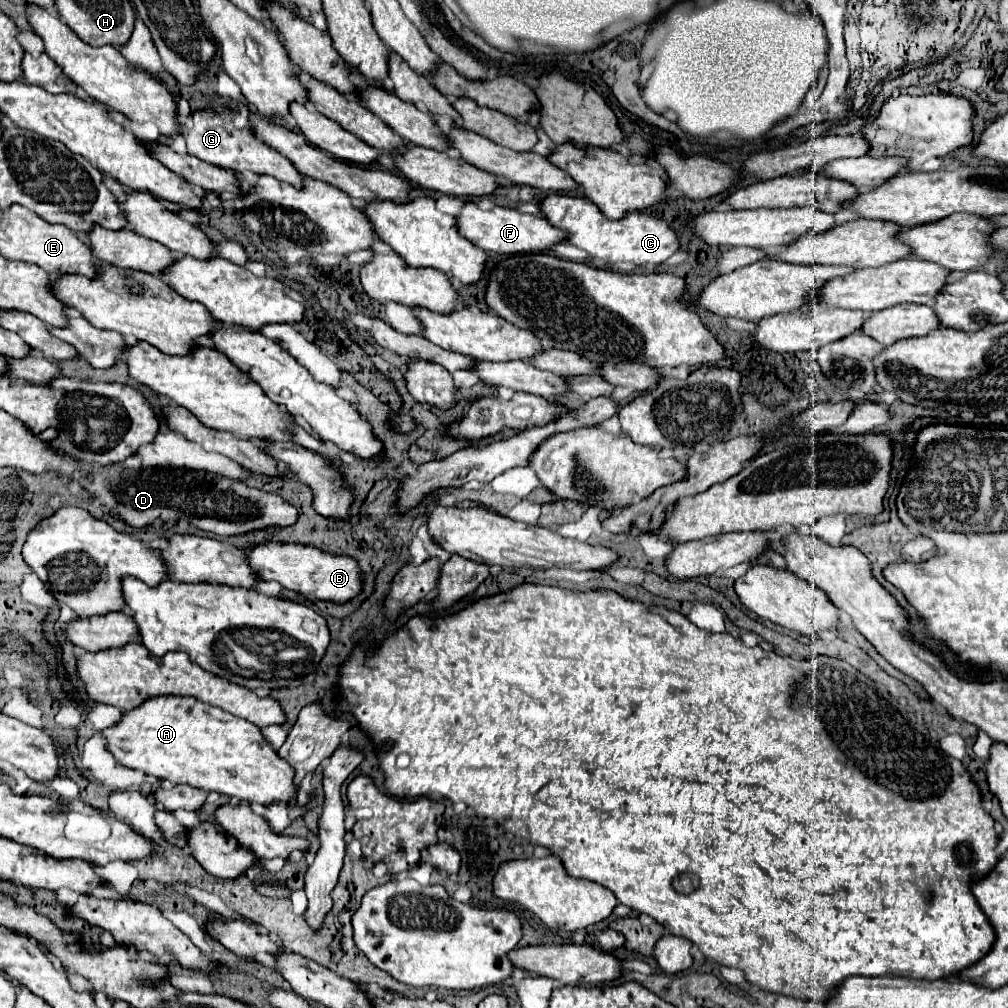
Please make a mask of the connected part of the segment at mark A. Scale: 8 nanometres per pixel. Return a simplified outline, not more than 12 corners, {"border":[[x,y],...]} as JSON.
{"border":[[150,698],[102,730],[118,764],[262,806],[298,800],[260,728]]}

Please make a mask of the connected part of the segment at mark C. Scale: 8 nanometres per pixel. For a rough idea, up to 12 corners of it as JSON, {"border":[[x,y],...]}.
{"border":[[544,198],[550,224],[594,260],[658,266],[680,250],[664,220],[608,220],[590,200]]}

